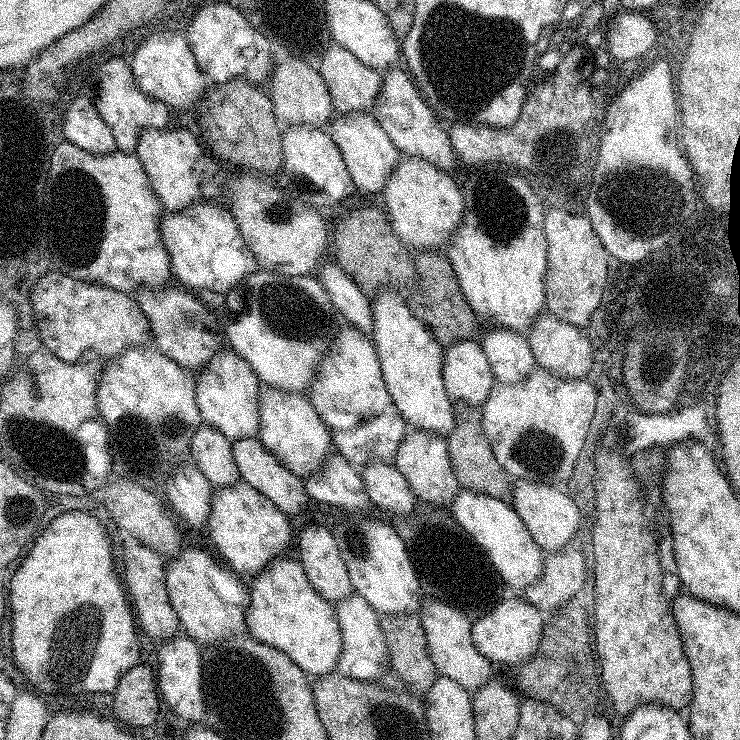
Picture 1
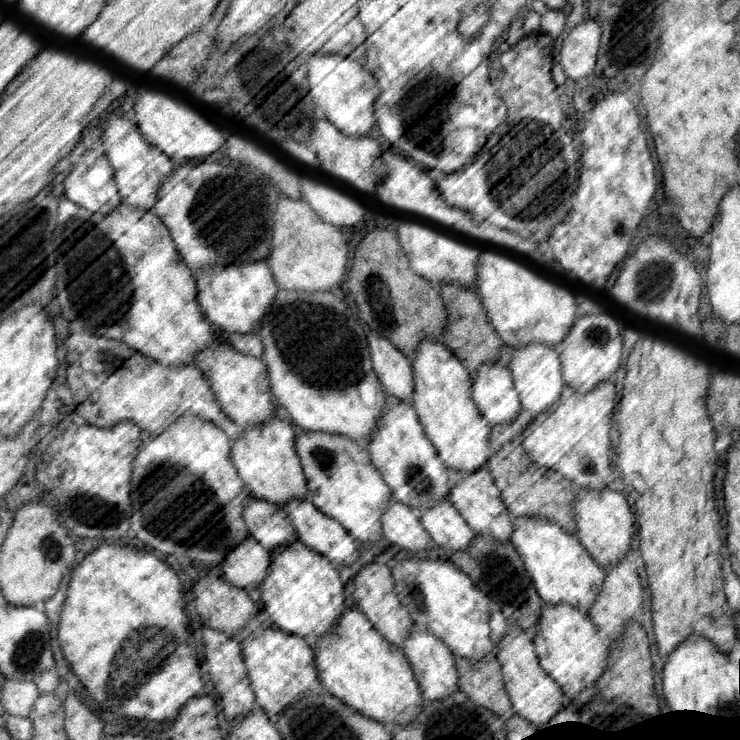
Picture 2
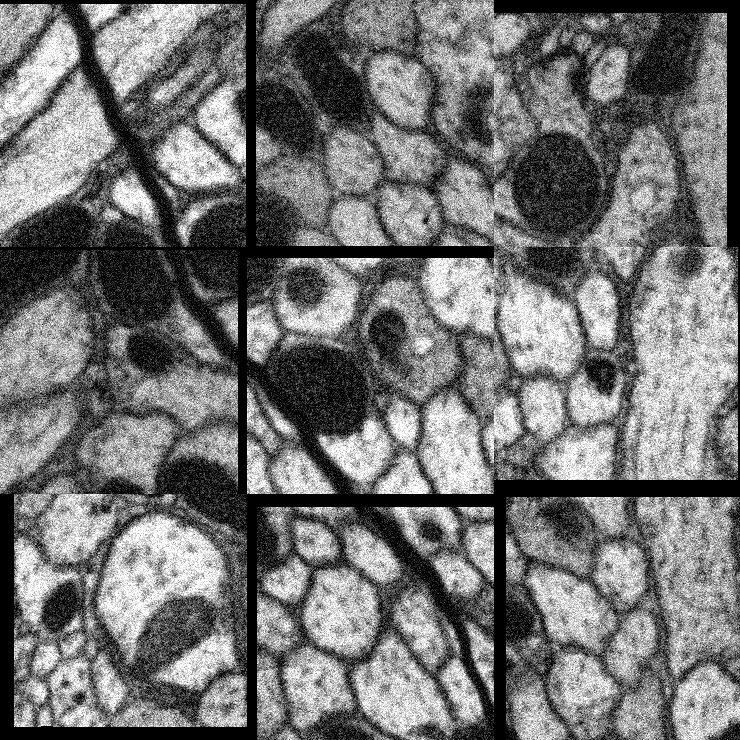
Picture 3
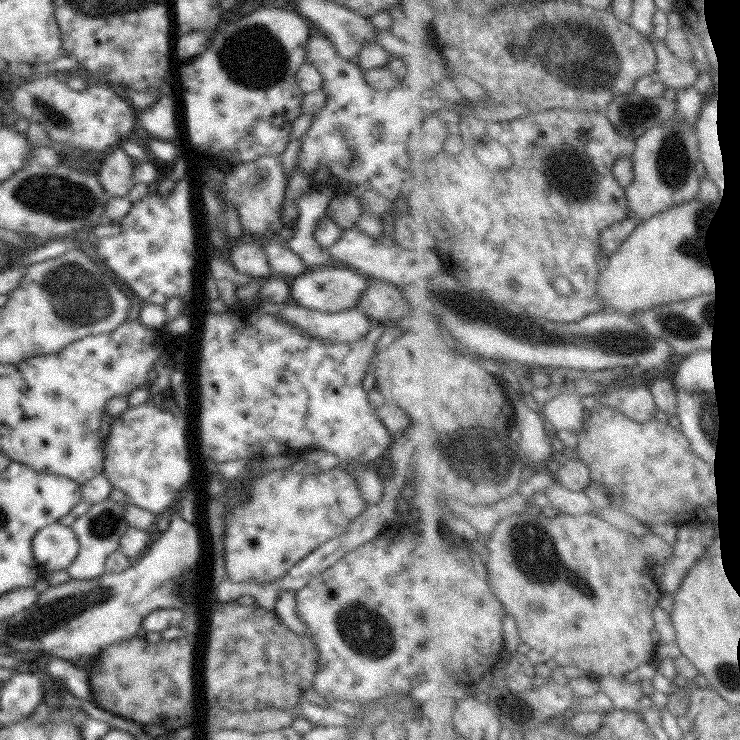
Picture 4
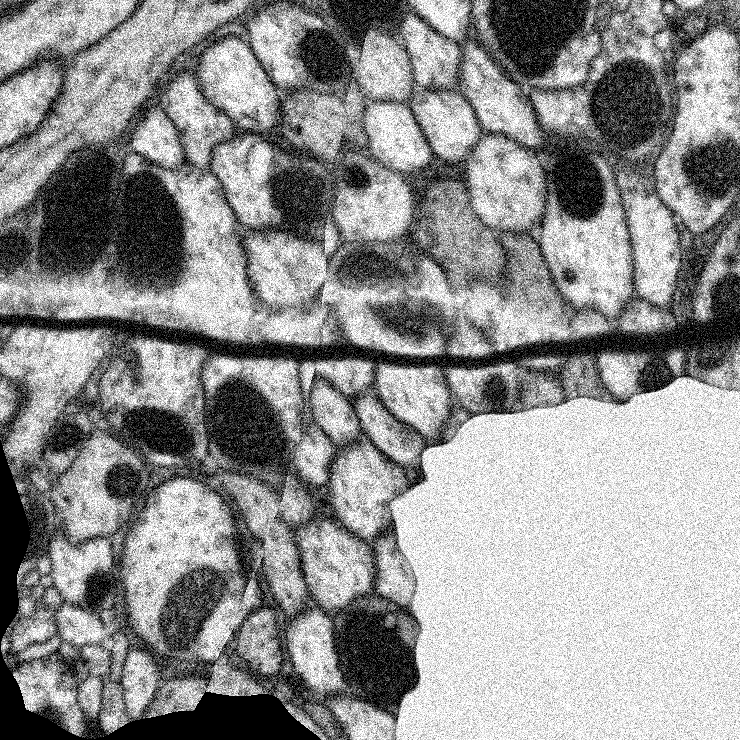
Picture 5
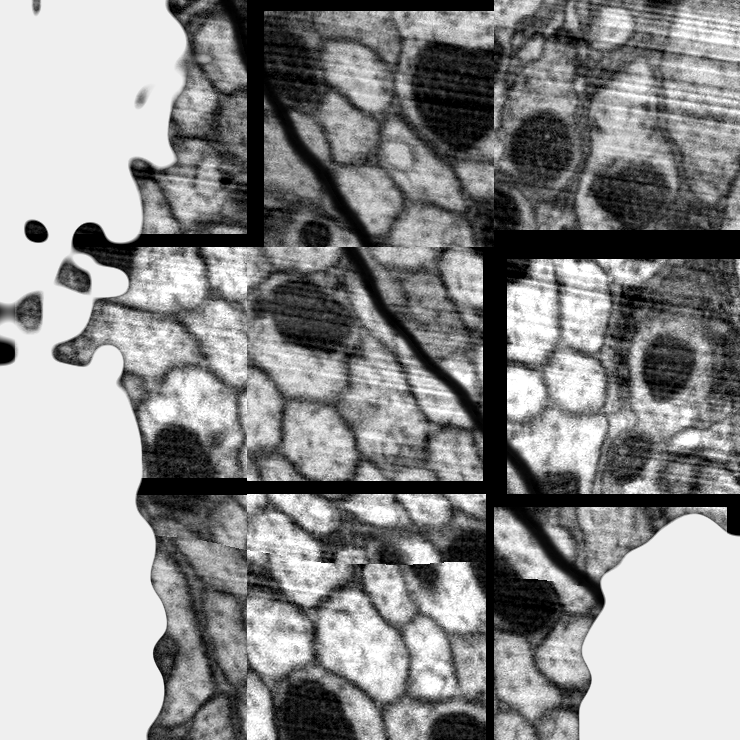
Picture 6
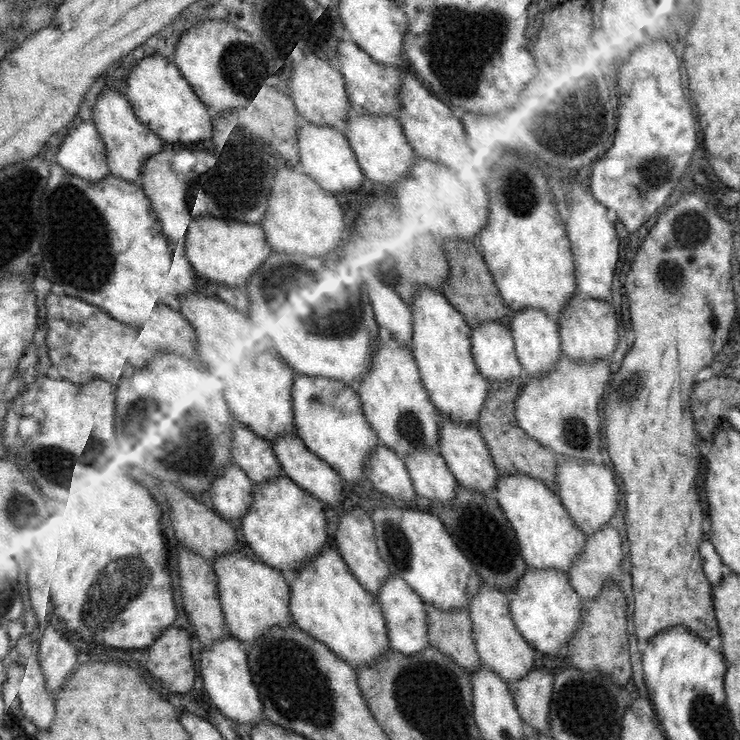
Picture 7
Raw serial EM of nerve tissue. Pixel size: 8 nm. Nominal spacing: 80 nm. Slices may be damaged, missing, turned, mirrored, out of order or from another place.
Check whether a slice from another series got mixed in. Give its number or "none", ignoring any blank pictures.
4

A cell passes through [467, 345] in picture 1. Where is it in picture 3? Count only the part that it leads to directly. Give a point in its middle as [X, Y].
[501, 416]

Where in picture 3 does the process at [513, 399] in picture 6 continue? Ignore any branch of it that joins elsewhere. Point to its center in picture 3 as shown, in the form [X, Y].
[544, 409]

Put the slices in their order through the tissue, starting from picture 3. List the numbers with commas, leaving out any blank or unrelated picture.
3, 2, 7, 5, 6, 1

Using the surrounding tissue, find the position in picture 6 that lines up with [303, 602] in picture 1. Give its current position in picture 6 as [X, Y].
[361, 621]

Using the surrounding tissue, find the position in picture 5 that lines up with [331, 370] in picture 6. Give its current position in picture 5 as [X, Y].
[416, 341]

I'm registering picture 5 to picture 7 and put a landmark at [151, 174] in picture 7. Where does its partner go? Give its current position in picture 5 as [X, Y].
[230, 167]

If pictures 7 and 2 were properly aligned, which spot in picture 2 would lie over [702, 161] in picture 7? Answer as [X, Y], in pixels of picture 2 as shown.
[663, 206]

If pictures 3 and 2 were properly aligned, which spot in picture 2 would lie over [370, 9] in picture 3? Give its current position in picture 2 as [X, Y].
[318, 18]

